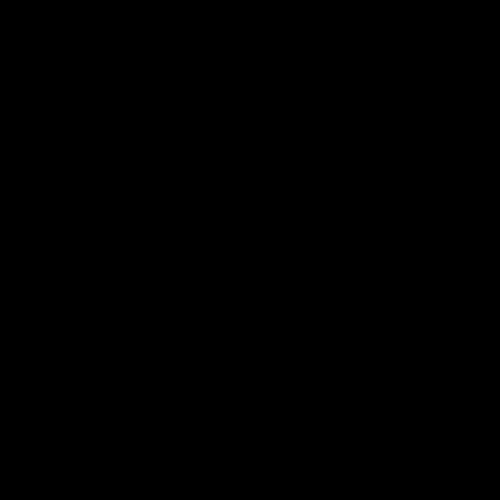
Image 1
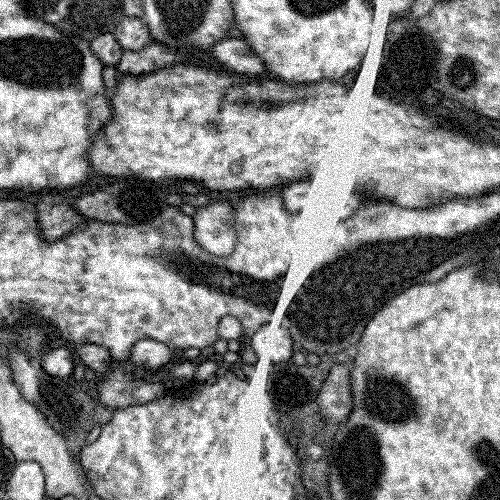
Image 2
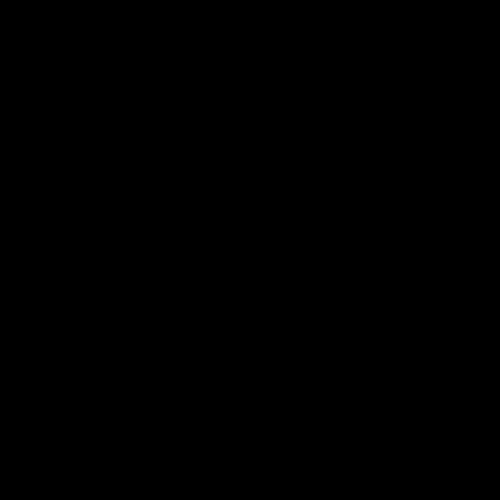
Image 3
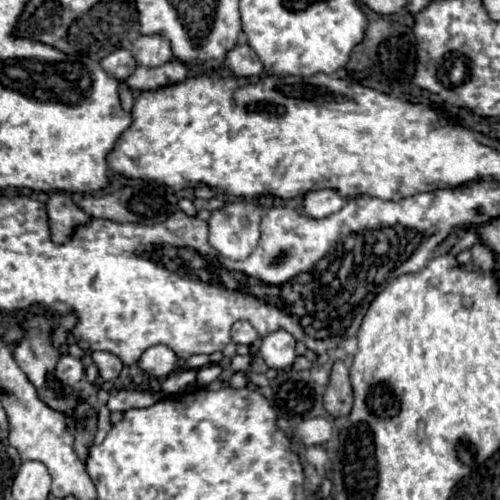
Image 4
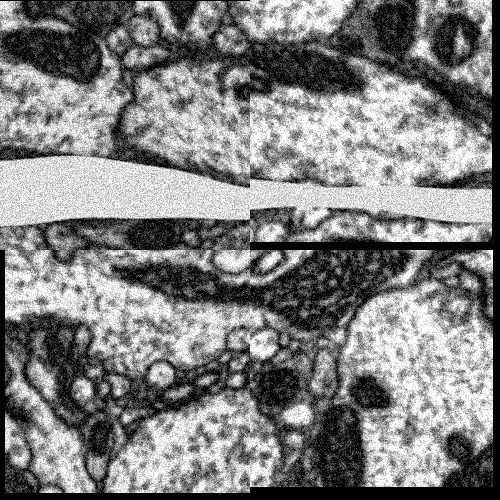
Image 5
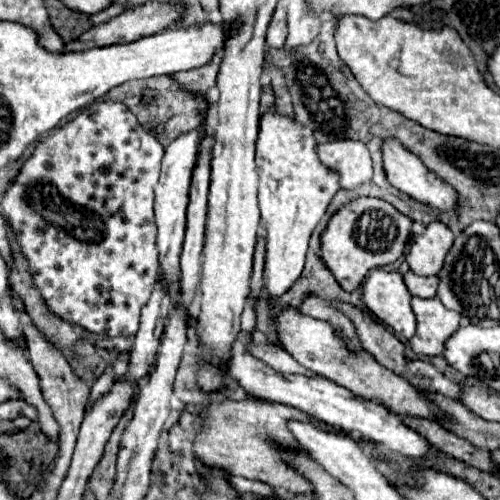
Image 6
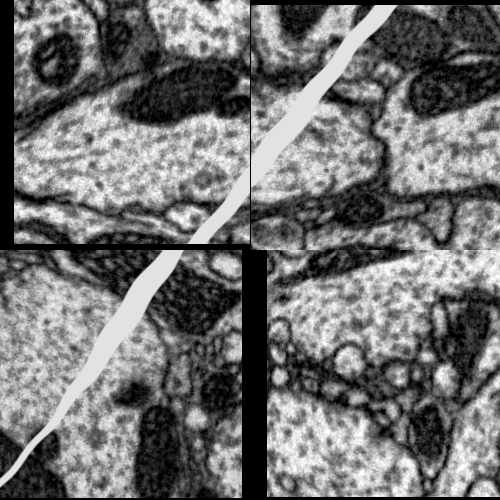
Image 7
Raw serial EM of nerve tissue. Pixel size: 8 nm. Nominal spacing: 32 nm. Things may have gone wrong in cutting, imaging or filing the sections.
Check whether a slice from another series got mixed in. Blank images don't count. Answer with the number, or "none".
6

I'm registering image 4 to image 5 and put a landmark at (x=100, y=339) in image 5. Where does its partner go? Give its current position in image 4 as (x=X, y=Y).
(x=93, y=320)

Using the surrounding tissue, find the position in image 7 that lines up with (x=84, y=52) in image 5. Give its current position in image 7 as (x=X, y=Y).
(x=431, y=83)

